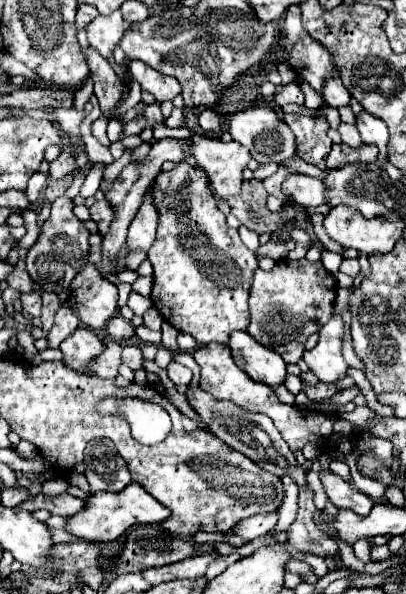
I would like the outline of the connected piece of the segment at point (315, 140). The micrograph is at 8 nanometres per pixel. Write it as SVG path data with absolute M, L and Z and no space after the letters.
M286 114L284 122L296 132L296 154L308 164L326 170L326 156L332 140L326 136L328 122L304 114Z

